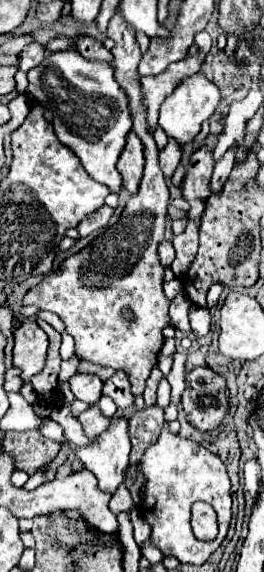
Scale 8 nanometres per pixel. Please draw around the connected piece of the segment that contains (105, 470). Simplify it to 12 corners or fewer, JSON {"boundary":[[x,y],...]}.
{"boundary":[[112,419],[96,445],[71,448],[114,495],[128,467],[128,421]]}

